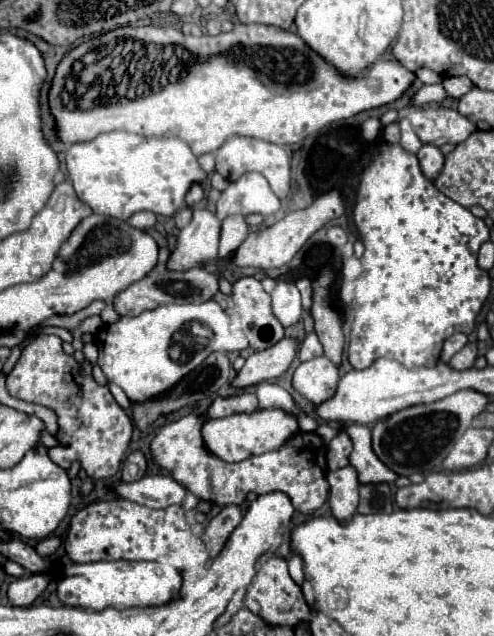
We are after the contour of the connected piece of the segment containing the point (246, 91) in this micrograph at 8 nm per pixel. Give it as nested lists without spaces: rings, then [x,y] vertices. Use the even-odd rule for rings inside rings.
[[[237,23],[233,31],[221,35],[185,35],[173,27],[117,27],[95,39],[89,39],[69,51],[57,67],[49,107],[57,121],[57,135],[63,143],[91,141],[97,133],[121,129],[147,137],[181,137],[193,153],[213,153],[229,137],[243,135],[269,141],[275,145],[299,143],[317,133],[321,127],[349,119],[361,111],[397,101],[415,81],[415,73],[397,61],[377,59],[361,77],[339,73],[319,53],[315,53],[297,33],[283,31],[273,25]],[[113,85],[149,85],[141,97],[127,99],[113,93]],[[77,99],[123,99],[123,103],[99,105],[87,109],[77,107]]]

